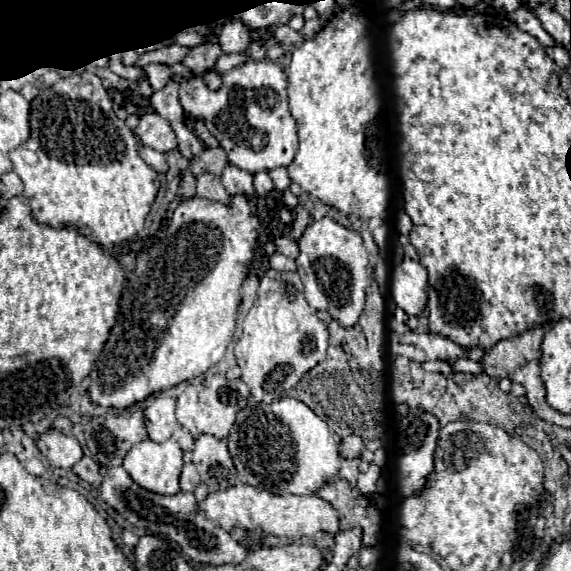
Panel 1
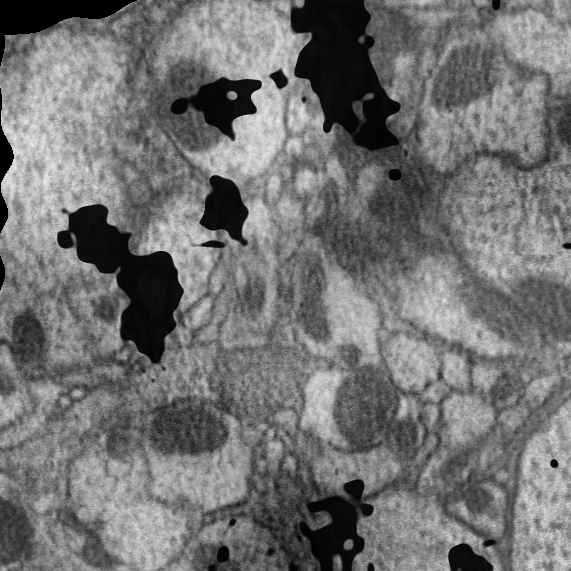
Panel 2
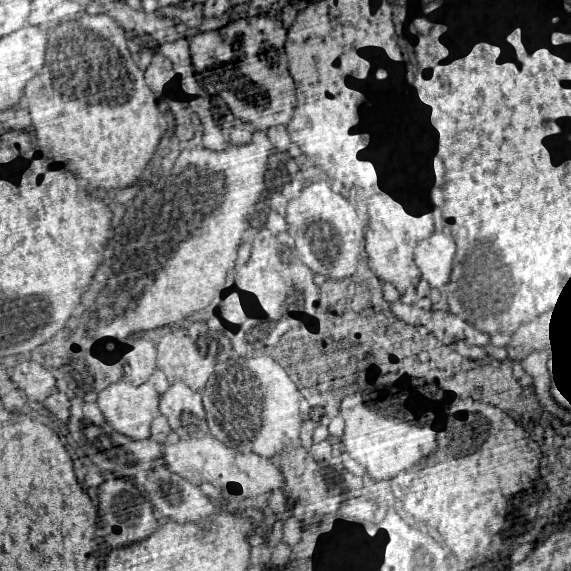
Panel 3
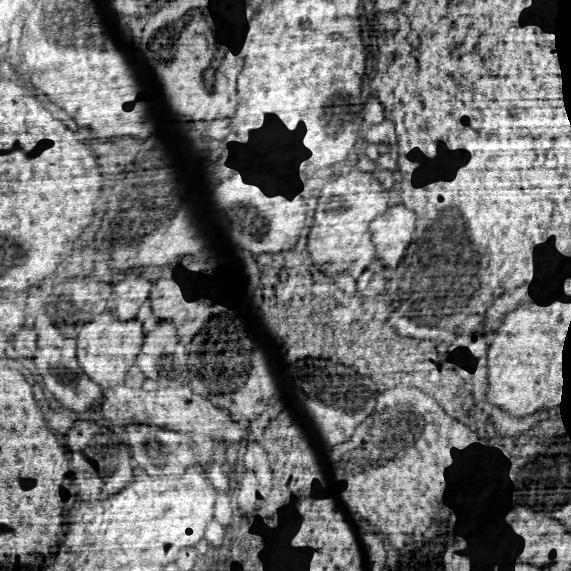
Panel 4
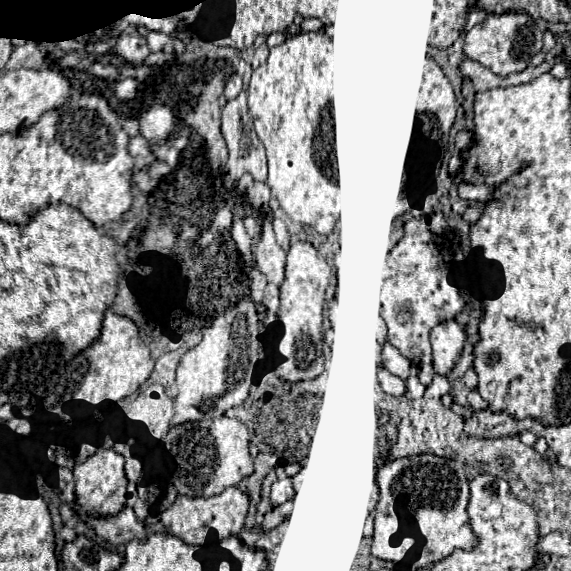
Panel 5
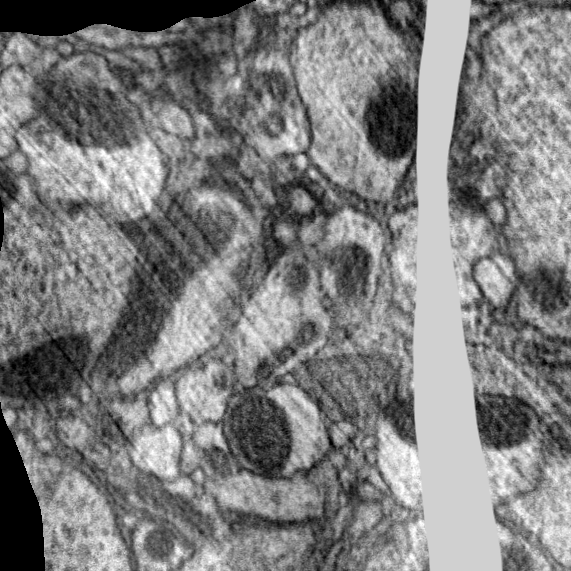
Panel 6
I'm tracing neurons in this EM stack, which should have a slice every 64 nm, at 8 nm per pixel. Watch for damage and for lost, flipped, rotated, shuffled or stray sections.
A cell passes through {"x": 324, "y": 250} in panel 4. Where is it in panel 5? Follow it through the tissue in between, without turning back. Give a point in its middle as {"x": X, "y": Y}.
{"x": 415, "y": 288}

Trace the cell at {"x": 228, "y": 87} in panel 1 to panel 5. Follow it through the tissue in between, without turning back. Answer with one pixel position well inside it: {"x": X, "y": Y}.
{"x": 247, "y": 154}

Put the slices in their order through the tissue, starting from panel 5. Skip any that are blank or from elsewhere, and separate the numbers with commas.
5, 2, 6, 1, 3, 4

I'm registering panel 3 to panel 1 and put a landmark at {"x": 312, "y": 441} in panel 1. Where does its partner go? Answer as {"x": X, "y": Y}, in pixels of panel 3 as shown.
{"x": 280, "y": 402}

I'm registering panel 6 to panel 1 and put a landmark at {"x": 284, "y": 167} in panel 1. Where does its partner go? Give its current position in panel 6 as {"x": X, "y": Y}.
{"x": 301, "y": 152}

